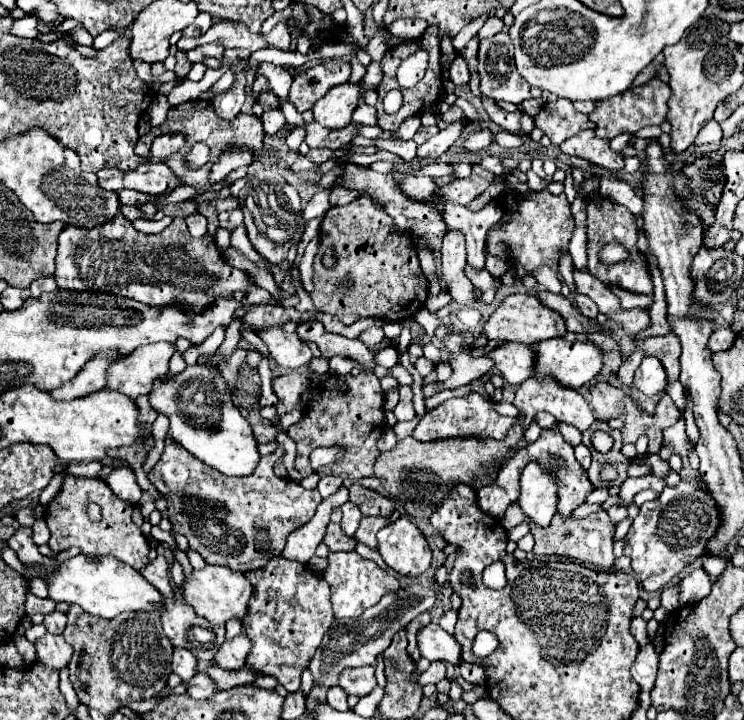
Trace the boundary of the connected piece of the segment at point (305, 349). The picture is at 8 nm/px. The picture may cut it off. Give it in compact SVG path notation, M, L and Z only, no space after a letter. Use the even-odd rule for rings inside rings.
M274 327L266 331L258 331L258 335L264 339L270 355L276 359L280 367L296 371L312 361L310 347L304 341L300 341L296 333L284 333L282 329Z

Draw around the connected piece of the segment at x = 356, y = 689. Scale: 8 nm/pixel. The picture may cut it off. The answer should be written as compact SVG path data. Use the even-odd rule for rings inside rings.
M375 666L346 669L346 671L340 675L338 685L346 691L346 695L358 695L358 697L368 695L377 685Z

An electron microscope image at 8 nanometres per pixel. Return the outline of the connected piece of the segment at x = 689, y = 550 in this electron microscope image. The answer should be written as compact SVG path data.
M678 483L678 487L666 487L658 499L648 501L640 507L638 517L632 521L632 527L626 535L624 541L624 555L628 555L632 559L632 569L634 573L640 577L642 587L648 593L654 593L658 589L662 589L664 585L672 583L672 579L676 575L682 573L682 569L694 561L696 557L700 557L702 553L706 553L706 539L710 539L710 535L714 535L714 527L718 527L718 509L714 507L714 501L710 501L710 495L704 487L696 487L692 483Z

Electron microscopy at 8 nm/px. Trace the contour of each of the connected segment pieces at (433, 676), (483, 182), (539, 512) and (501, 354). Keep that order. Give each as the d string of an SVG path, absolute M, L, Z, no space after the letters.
M434 661L434 663L430 663L428 671L424 671L424 673L418 677L418 683L420 683L422 687L428 685L428 683L438 683L438 681L444 679L444 675L446 675L444 663L442 663L442 661Z
M472 165L472 173L466 179L456 179L450 181L448 185L438 189L438 199L442 201L452 201L460 205L468 205L476 197L480 197L492 183L496 181L496 175L482 169L480 165Z
M528 463L520 475L522 493L518 497L520 509L540 527L550 525L550 519L556 513L556 491L554 479L538 467L538 463Z
M504 343L486 353L488 359L494 361L496 371L510 383L520 385L532 375L534 365L534 351L522 343Z

